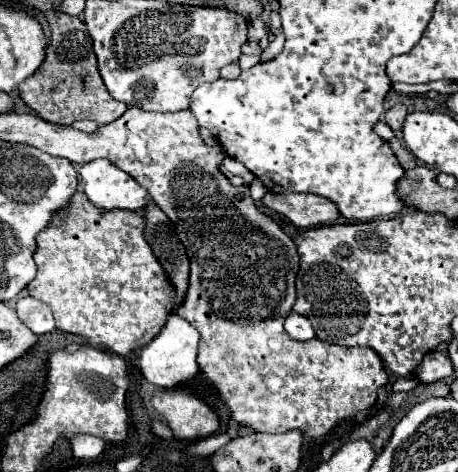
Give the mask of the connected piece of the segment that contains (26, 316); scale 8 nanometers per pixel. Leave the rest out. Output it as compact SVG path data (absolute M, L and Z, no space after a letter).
M32 296L20 298L16 302L16 312L18 312L18 318L38 336L46 334L46 332L52 332L56 328L52 310L44 302L40 302Z

